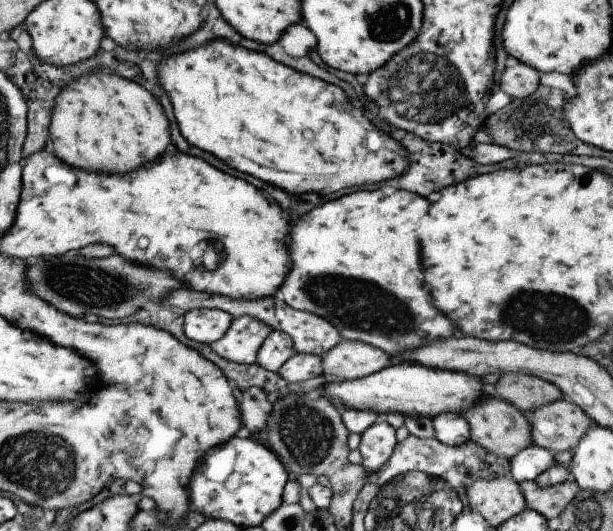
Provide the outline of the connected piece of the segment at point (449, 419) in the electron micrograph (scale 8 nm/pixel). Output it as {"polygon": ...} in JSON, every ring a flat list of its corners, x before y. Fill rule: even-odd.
{"polygon":[[437,414,435,418,430,418,433,424,434,438,441,444,447,446,459,446,463,442,469,441,469,424,465,418,458,414]]}

